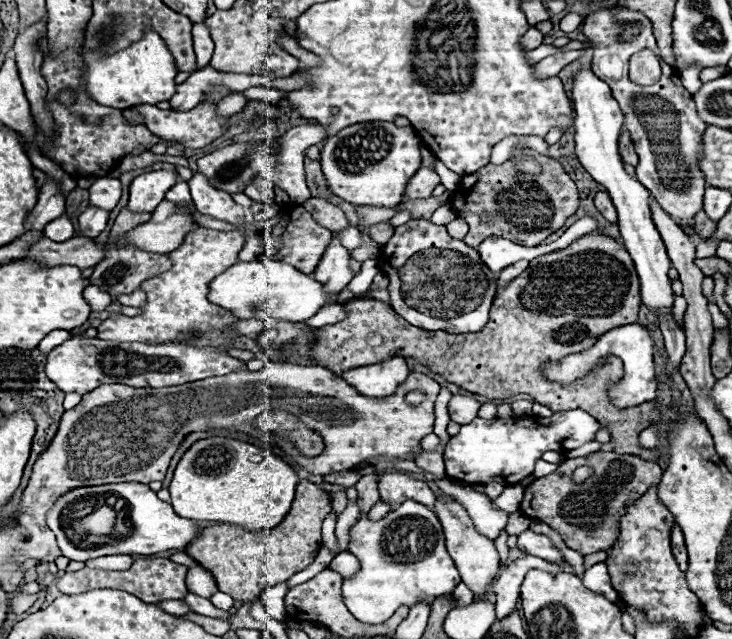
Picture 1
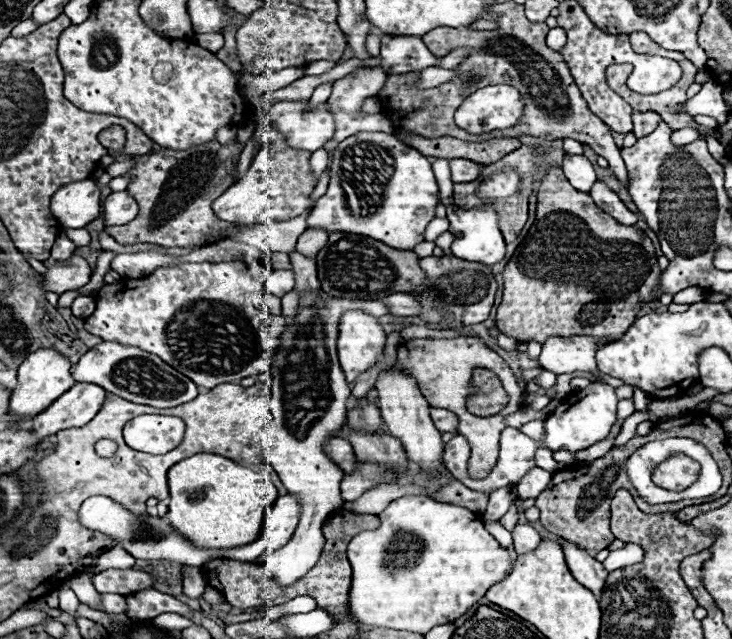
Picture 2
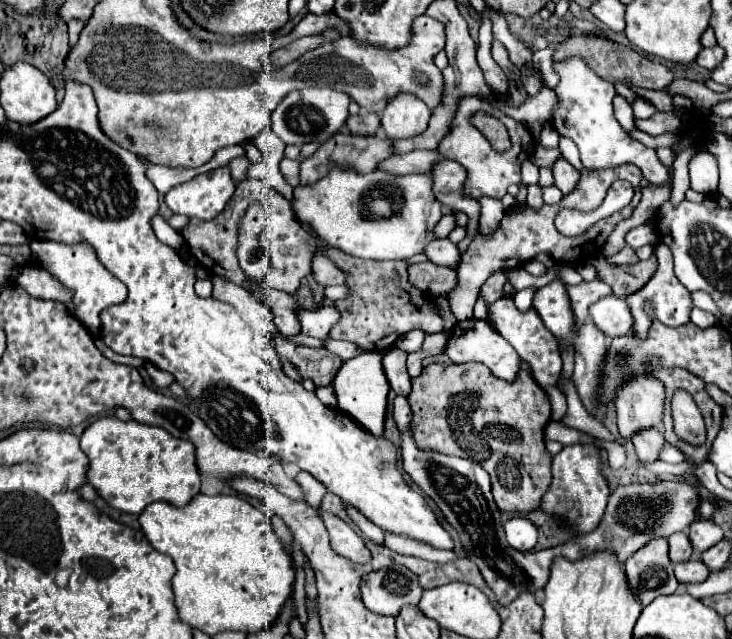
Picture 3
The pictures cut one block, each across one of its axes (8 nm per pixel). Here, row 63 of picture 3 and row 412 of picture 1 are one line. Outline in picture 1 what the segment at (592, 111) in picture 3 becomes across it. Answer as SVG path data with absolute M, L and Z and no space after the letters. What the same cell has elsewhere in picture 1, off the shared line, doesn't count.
M566 410L554 412L550 418L528 416L512 420L484 420L476 418L470 424L464 424L456 436L450 438L444 450L446 476L458 478L466 484L488 484L490 480L502 480L506 486L516 484L532 474L534 462L542 458L546 450L566 452L578 448L594 438L600 430L596 418L584 410Z

